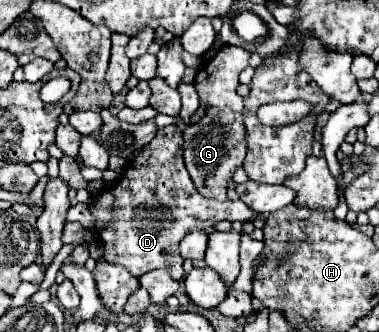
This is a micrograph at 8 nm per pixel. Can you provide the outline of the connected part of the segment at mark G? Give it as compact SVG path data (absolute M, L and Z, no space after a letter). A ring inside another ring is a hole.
M224 45L202 69L198 69L194 85L198 89L200 101L206 103L206 117L200 117L198 123L190 123L184 129L184 163L196 185L196 189L204 197L226 199L228 181L236 167L240 167L246 159L246 127L244 127L244 103L238 95L236 87L240 85L238 75L244 67L248 67L250 53L242 47Z

